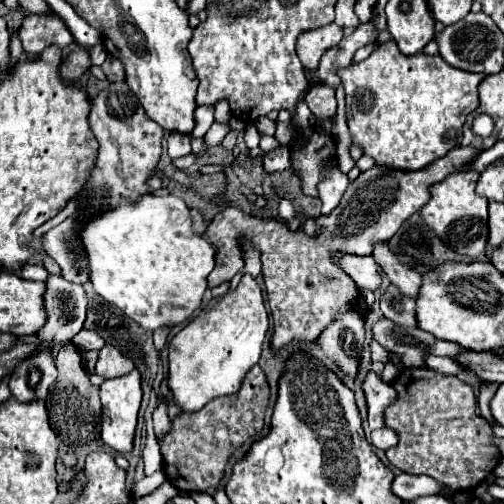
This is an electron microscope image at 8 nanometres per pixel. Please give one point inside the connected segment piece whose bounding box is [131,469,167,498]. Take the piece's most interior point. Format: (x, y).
(145, 486)

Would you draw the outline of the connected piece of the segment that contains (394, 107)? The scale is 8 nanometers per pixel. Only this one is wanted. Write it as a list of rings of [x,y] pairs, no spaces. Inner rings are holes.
[[[390,39],[380,43],[368,59],[340,69],[338,77],[342,79],[346,93],[346,123],[352,135],[352,143],[358,145],[364,155],[372,157],[376,165],[386,165],[402,171],[418,171],[460,145],[464,119],[478,107],[478,85],[486,75],[454,69],[446,65],[446,61],[442,61],[438,55],[430,57],[416,53],[406,57],[398,53],[398,47]]]

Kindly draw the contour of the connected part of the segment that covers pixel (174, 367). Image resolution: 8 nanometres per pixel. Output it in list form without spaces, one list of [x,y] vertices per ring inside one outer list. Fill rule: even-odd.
[[[244,275],[234,291],[212,299],[198,317],[180,329],[170,341],[168,387],[182,411],[200,411],[208,401],[232,395],[240,389],[246,373],[258,363],[268,331],[268,313],[258,283]]]

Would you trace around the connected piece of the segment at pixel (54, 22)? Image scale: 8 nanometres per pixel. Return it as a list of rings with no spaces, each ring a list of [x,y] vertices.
[[[56,13],[24,17],[22,25],[16,29],[16,35],[26,53],[42,53],[52,45],[64,49],[74,41],[72,33]]]

